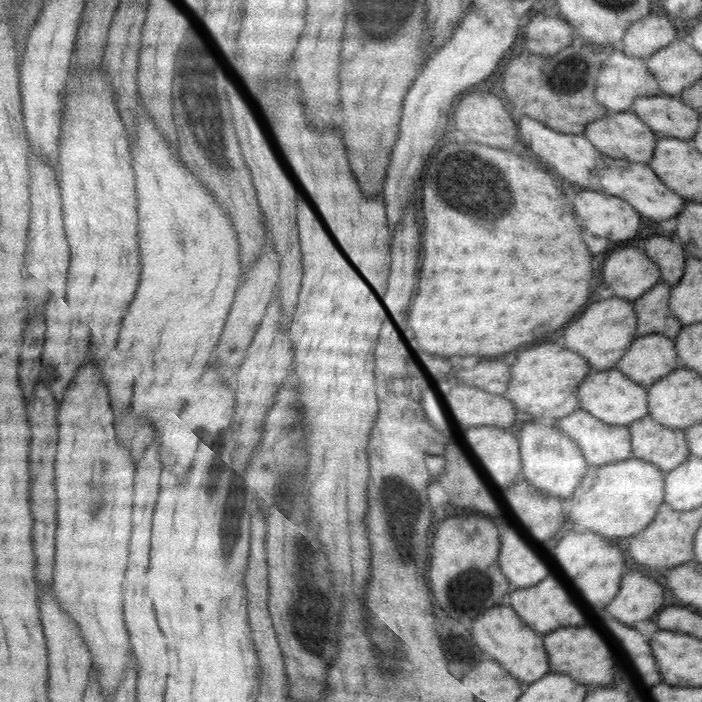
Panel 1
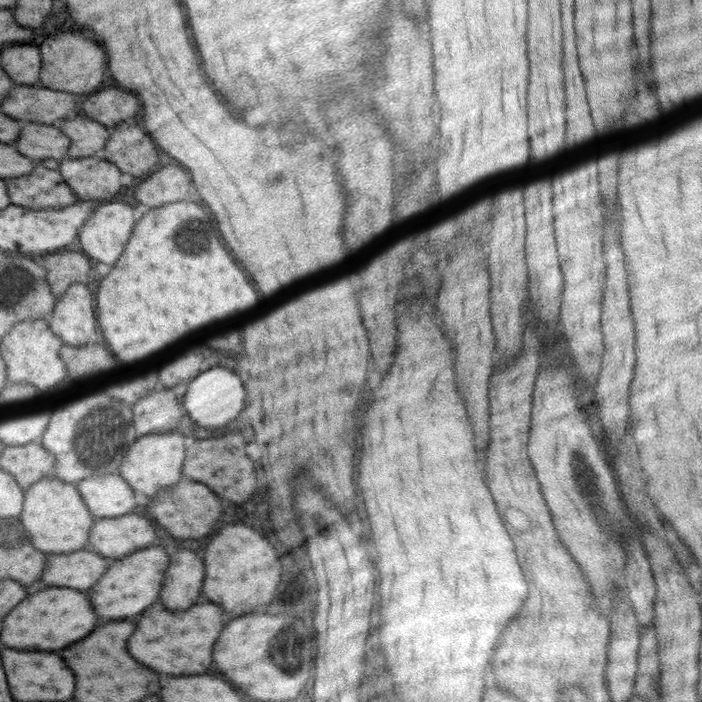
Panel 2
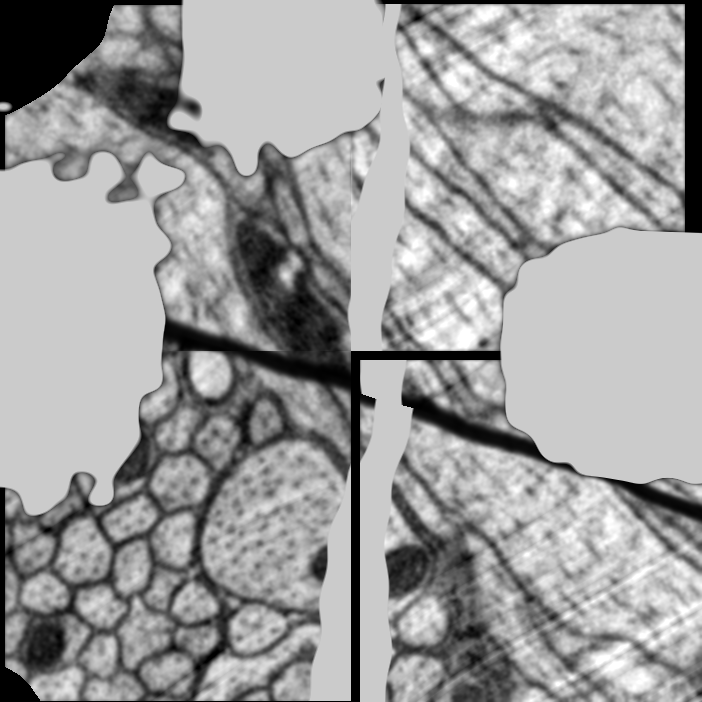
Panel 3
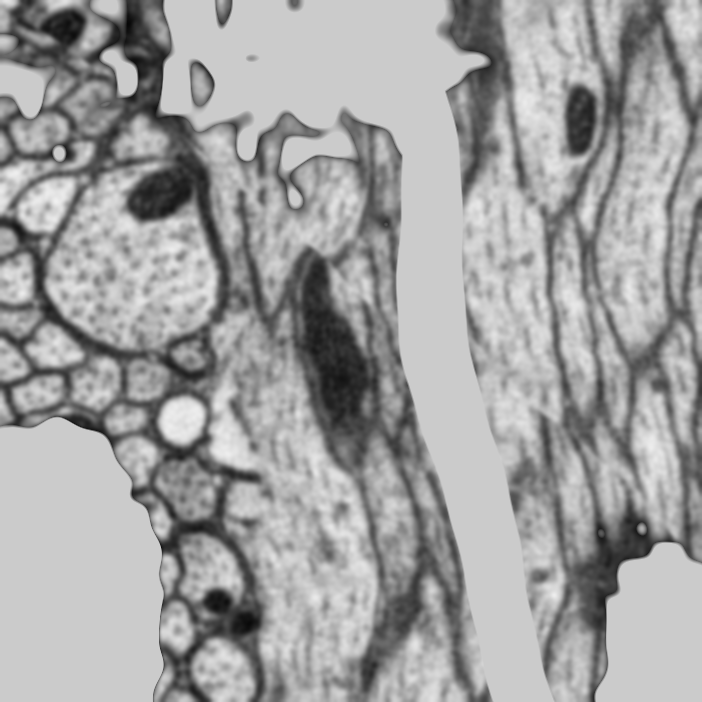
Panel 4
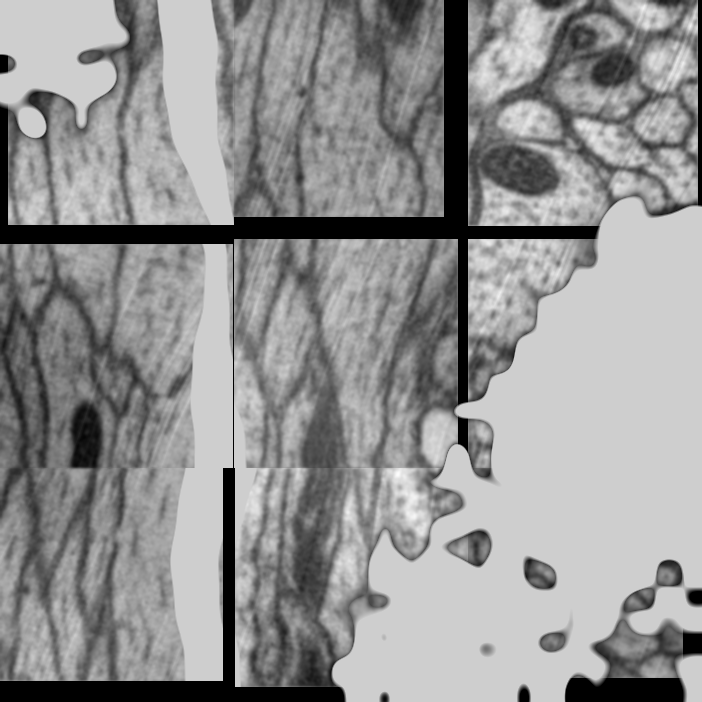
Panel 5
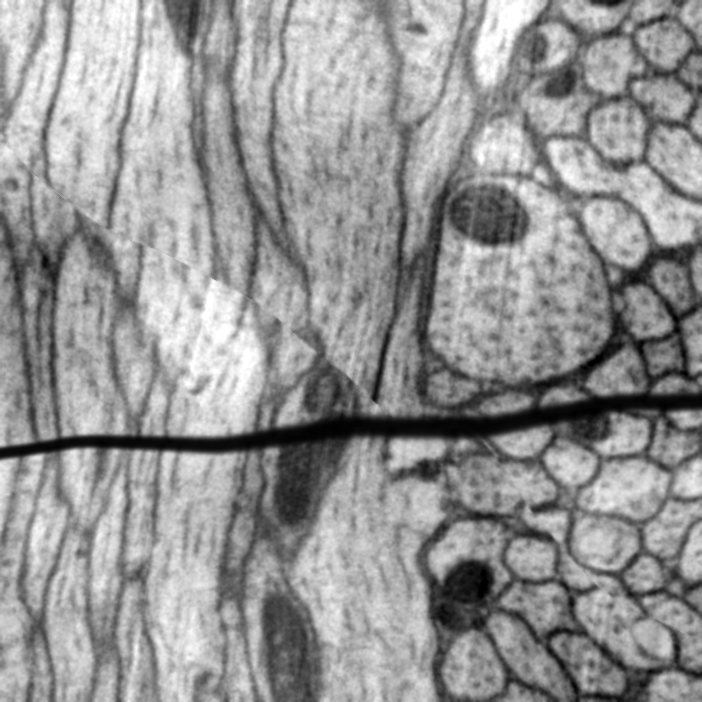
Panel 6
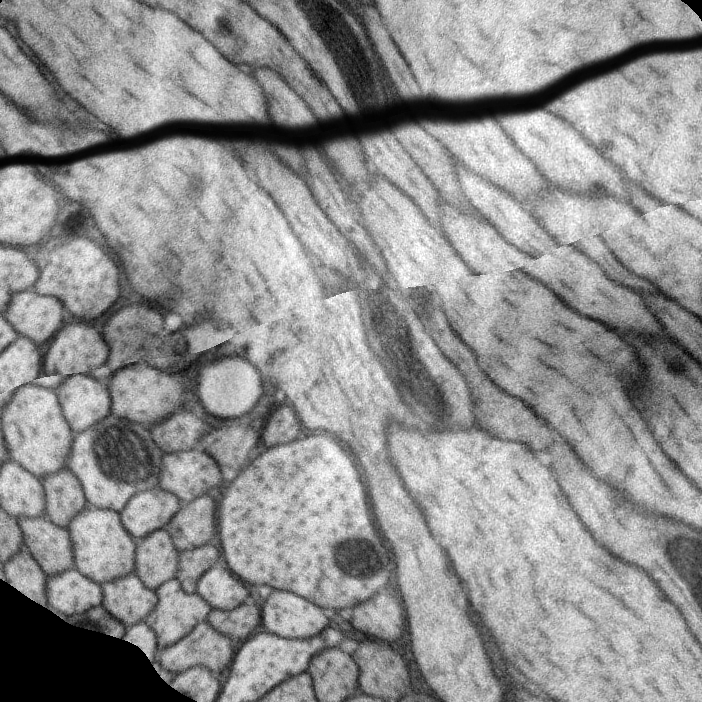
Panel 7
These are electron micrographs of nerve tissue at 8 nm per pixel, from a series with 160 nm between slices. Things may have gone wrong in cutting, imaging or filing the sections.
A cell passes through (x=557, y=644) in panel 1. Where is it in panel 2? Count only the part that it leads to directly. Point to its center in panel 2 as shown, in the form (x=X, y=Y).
(x=109, y=680)

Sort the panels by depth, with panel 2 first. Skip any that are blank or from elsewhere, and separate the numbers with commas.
2, 7, 4, 3, 6, 5, 1

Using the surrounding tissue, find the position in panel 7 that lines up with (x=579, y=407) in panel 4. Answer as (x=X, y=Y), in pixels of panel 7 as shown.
(x=402, y=161)

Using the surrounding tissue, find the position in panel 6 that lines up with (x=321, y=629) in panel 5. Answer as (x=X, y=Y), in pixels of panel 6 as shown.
(x=300, y=625)

